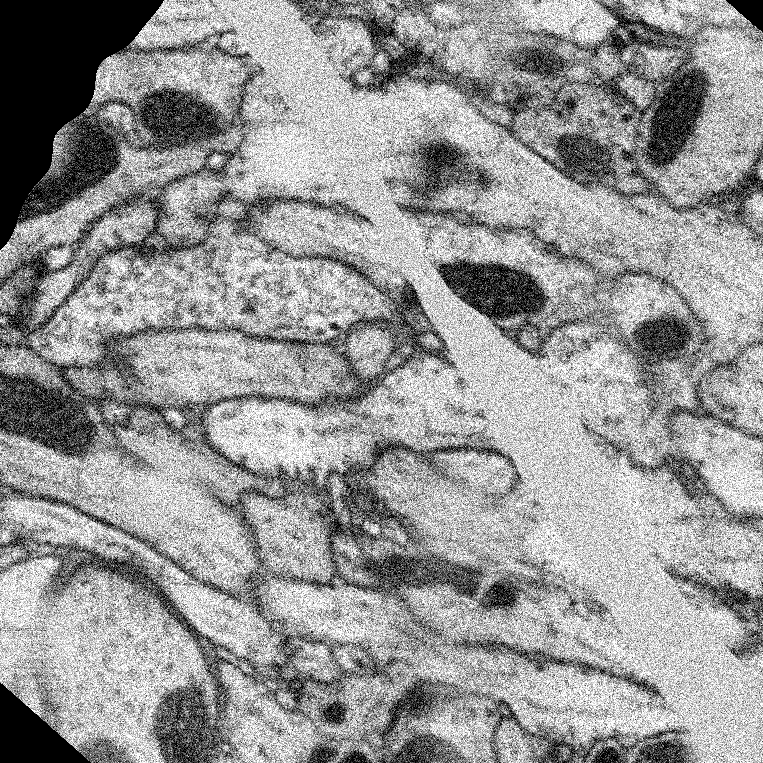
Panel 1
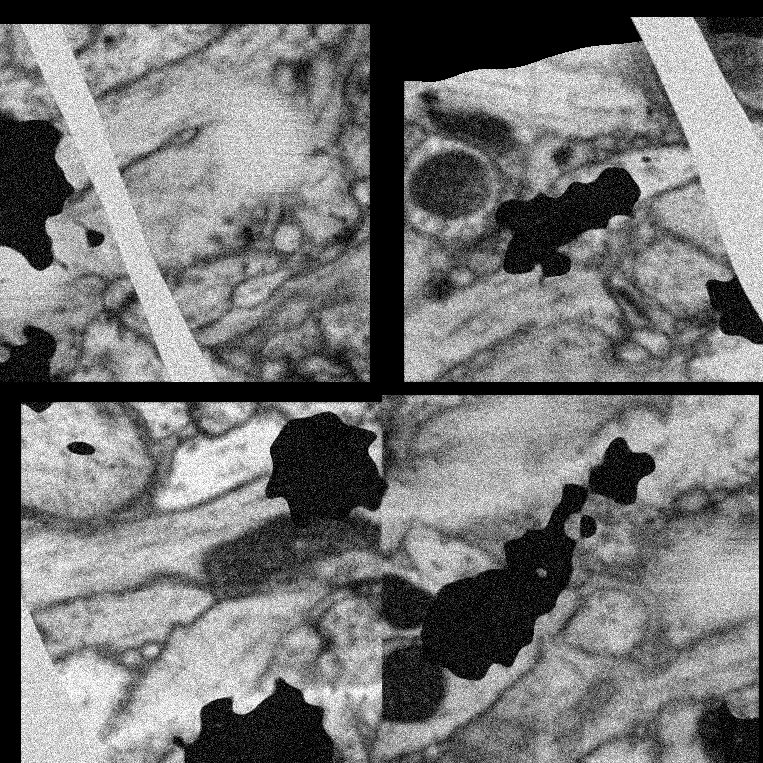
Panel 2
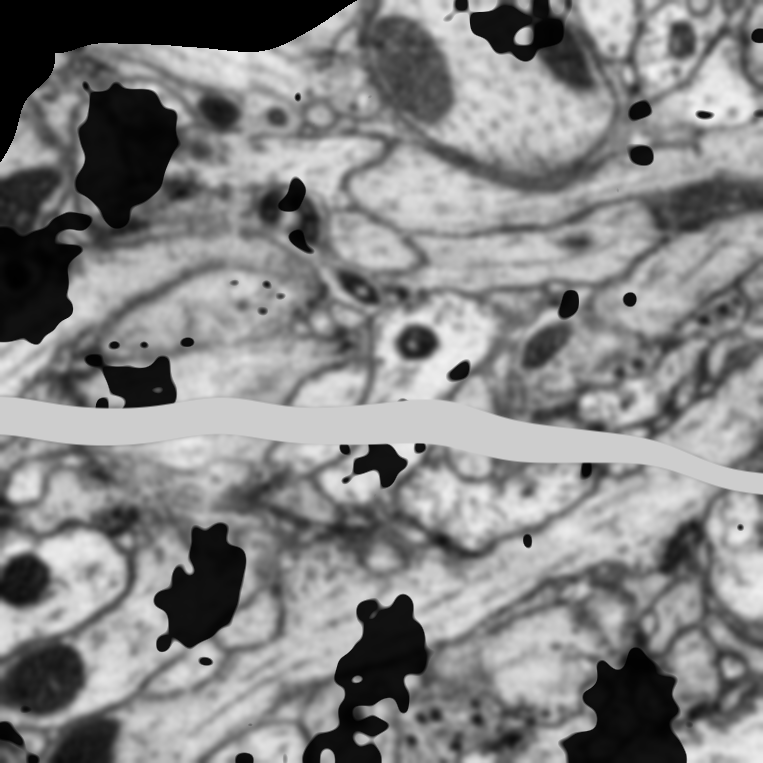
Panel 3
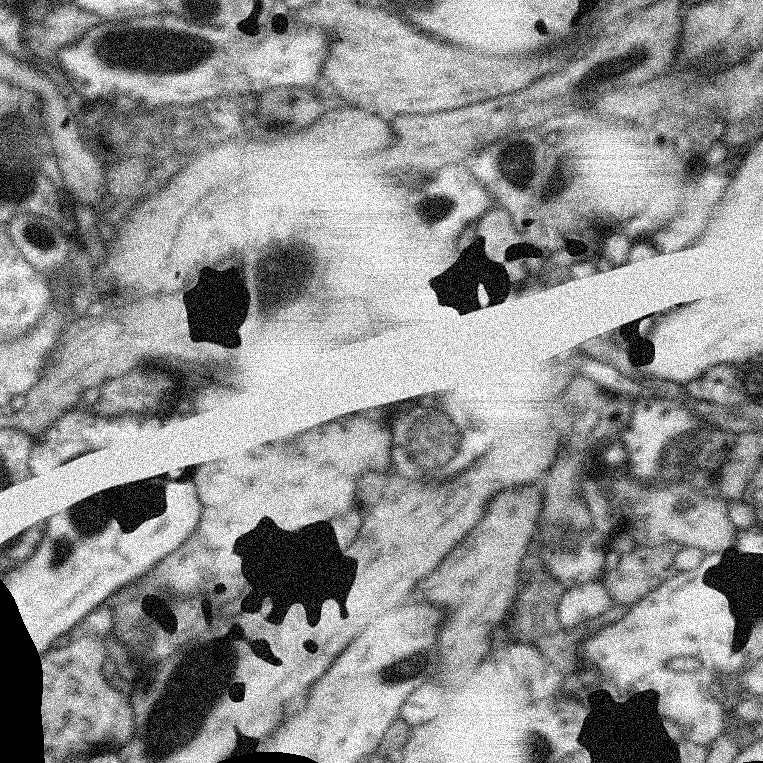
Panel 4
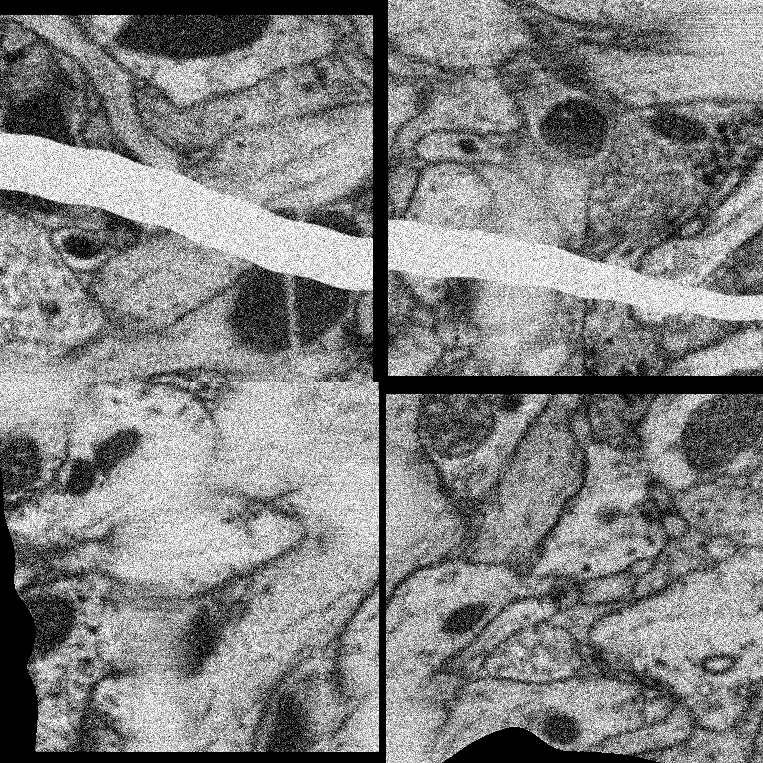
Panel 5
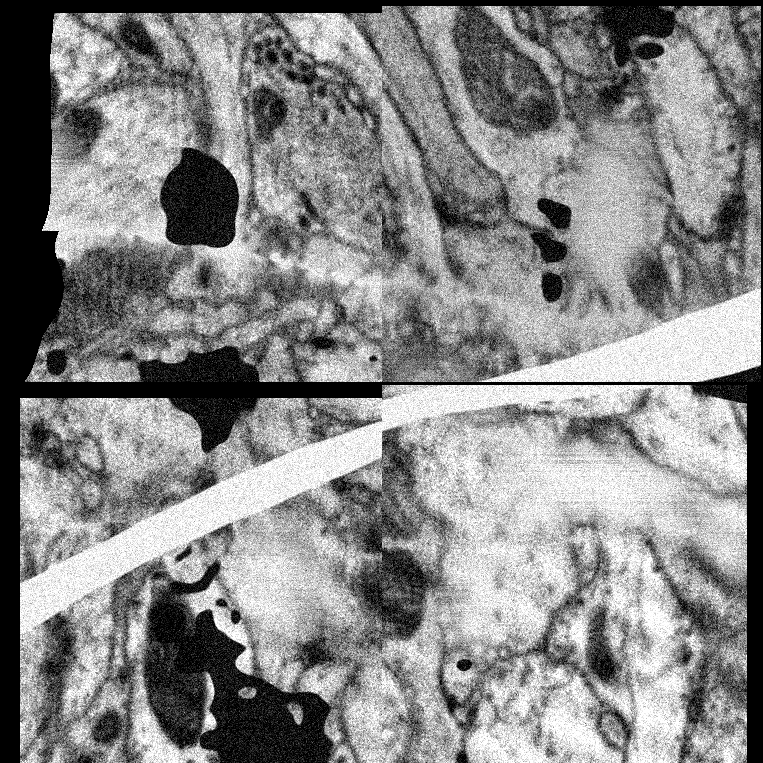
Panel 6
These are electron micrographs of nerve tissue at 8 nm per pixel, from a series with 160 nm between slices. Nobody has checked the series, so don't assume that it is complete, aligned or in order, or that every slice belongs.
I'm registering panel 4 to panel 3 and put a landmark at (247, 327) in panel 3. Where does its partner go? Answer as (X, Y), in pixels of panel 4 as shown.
(268, 228)

